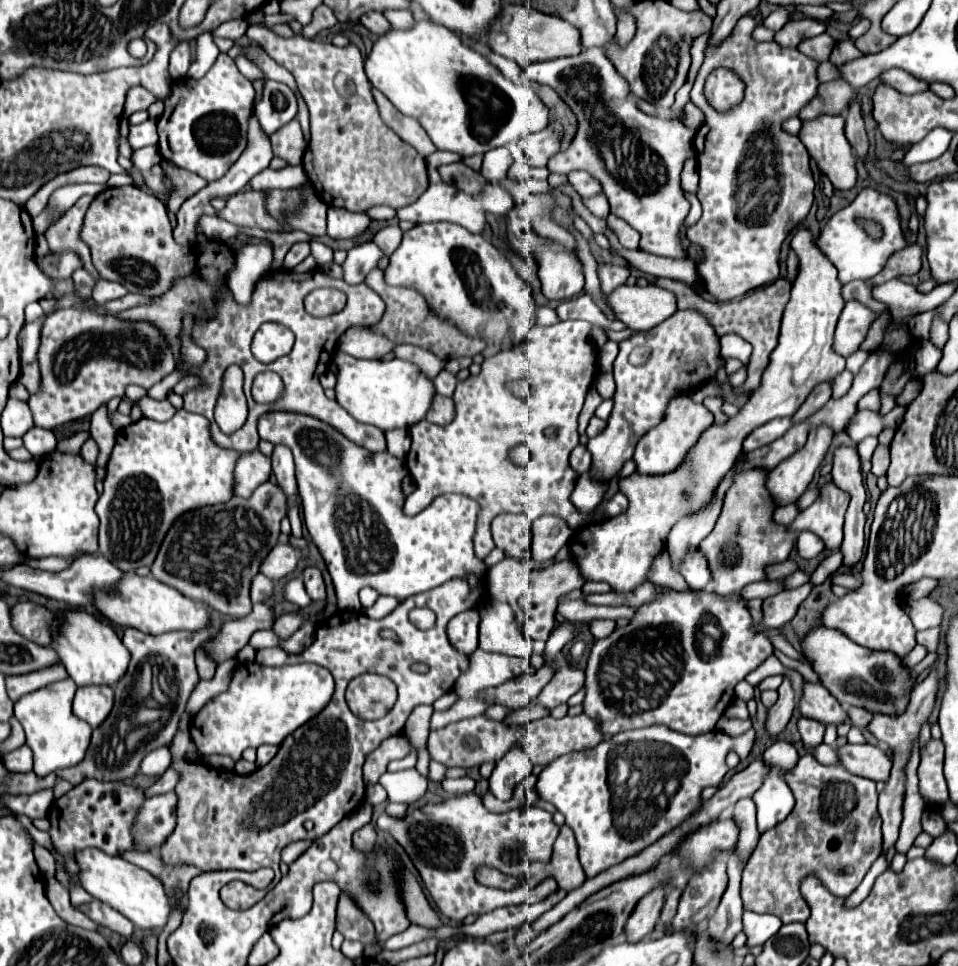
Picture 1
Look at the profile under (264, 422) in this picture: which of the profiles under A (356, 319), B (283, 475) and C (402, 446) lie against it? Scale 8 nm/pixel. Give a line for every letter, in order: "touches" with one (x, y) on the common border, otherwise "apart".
A: touches (323, 421)
B: touches (294, 468)
C: touches (395, 455)

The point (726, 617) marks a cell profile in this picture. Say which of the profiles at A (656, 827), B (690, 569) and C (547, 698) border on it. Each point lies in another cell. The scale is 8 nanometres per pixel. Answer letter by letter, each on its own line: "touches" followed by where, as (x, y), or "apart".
A: touches (663, 725)
B: touches (697, 589)
C: touches (584, 676)

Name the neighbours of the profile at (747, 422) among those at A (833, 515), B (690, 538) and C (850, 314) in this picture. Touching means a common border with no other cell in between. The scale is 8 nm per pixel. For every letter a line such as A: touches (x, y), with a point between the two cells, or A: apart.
A: apart
B: touches (699, 508)
C: touches (834, 331)

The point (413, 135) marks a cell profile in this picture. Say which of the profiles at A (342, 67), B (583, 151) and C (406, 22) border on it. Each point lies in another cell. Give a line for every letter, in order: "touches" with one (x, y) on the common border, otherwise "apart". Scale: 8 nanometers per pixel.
A: touches (391, 128)
B: apart
C: apart

